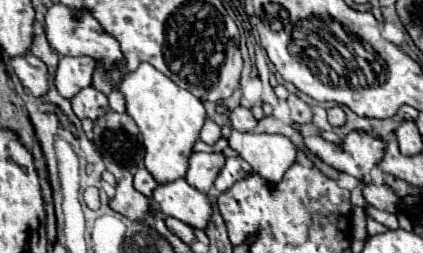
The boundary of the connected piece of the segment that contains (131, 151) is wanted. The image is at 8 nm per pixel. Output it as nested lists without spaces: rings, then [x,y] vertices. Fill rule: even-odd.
[[[107,112],[99,116],[95,120],[93,134],[93,142],[103,160],[107,158],[127,170],[135,170],[143,164],[143,136],[127,114]]]

